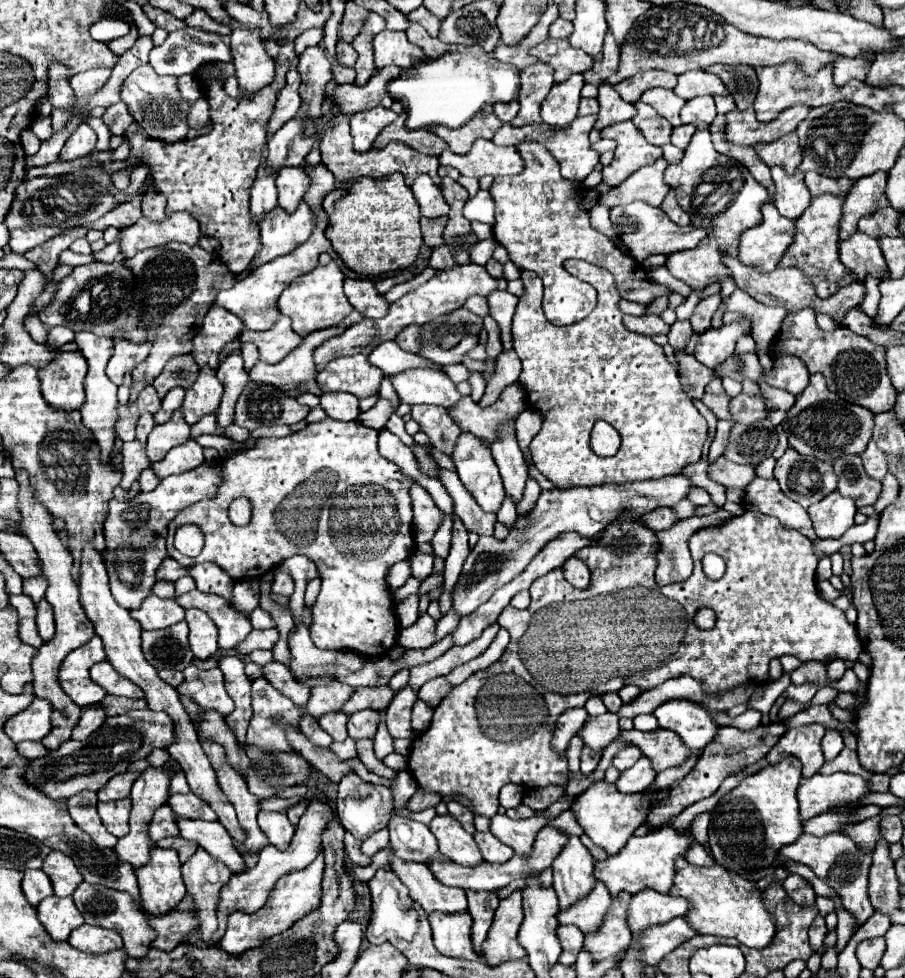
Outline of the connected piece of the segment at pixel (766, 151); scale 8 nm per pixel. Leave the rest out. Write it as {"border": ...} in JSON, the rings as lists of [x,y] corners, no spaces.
{"border":[[[796,132],[780,136],[768,144],[756,144],[754,148],[760,160],[764,160],[768,166],[782,166],[788,172],[796,172],[802,162],[802,148]]]}

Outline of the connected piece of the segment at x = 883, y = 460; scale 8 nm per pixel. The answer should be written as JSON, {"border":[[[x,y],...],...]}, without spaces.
{"border":[[[874,440],[868,444],[868,448],[864,450],[864,454],[860,454],[860,458],[864,462],[864,468],[866,468],[868,476],[882,480],[888,474],[888,456],[886,456],[886,452],[882,452],[876,446]]]}

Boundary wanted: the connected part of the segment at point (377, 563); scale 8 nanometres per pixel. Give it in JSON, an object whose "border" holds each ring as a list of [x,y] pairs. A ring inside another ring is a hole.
{"border":[[[324,418],[286,438],[260,438],[254,448],[222,458],[222,482],[218,492],[212,498],[186,506],[168,524],[168,554],[184,568],[198,562],[214,562],[234,580],[262,578],[286,558],[304,554],[318,566],[322,578],[322,590],[312,608],[310,636],[314,644],[322,650],[352,650],[366,658],[384,656],[396,644],[400,630],[386,576],[392,564],[410,558],[414,552],[412,502],[408,496],[412,478],[404,476],[396,464],[382,458],[376,444],[378,432],[374,428],[368,428],[358,420],[340,422]],[[236,496],[248,496],[254,508],[252,520],[244,528],[238,528],[228,520],[228,506]],[[182,524],[198,524],[206,536],[202,554],[196,558],[188,558],[174,548],[174,532]]]}

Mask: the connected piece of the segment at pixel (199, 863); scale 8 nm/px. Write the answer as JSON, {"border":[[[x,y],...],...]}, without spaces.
{"border":[[[204,848],[196,850],[196,856],[192,856],[186,864],[182,864],[182,876],[184,876],[184,884],[188,894],[194,900],[194,918],[198,920],[198,928],[200,928],[200,936],[202,942],[210,948],[218,946],[218,942],[214,942],[210,936],[218,930],[218,922],[216,922],[216,904],[218,904],[218,890],[222,888],[224,882],[230,880],[232,872],[226,868],[224,862],[220,860],[212,860],[212,856],[208,856],[208,852]]]}

